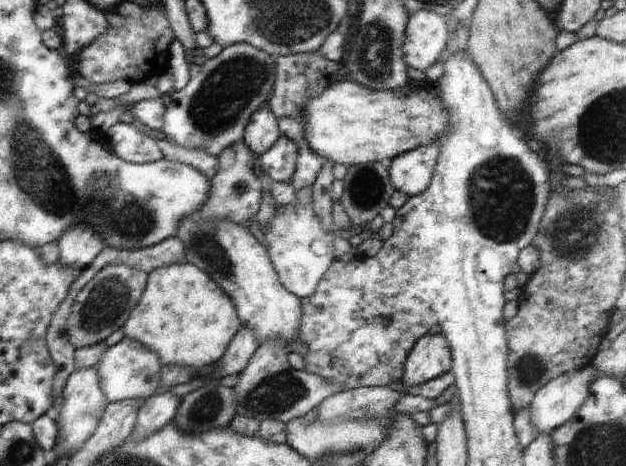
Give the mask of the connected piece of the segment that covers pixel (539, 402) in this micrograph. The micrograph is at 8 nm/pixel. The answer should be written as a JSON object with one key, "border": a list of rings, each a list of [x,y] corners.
{"border":[[[591,365],[583,366],[581,370],[575,370],[575,372],[567,372],[567,374],[561,374],[553,380],[550,380],[545,386],[542,386],[529,405],[529,412],[531,412],[530,422],[535,426],[535,430],[540,434],[545,432],[551,432],[559,426],[563,426],[567,420],[573,418],[573,415],[581,404],[585,402],[585,398],[589,396],[591,392],[591,382],[593,382],[599,372]]]}

